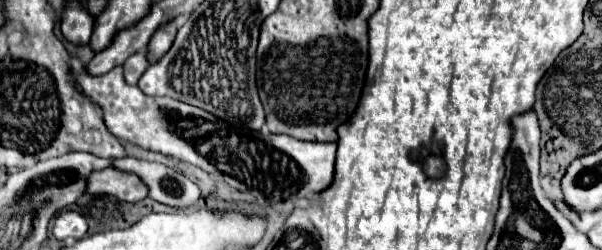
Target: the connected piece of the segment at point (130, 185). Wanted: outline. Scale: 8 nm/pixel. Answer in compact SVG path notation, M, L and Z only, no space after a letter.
M105 168L101 172L93 172L87 182L87 192L111 194L125 202L139 202L149 194L145 182L137 174L121 172L119 168Z

